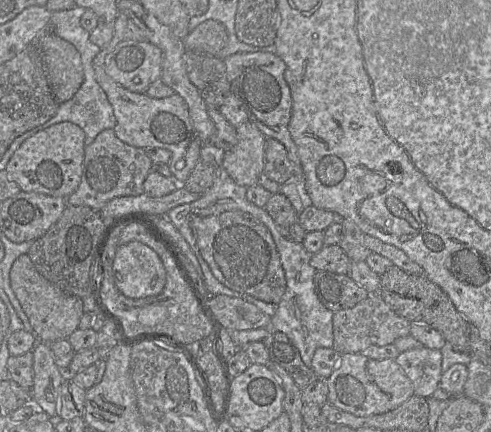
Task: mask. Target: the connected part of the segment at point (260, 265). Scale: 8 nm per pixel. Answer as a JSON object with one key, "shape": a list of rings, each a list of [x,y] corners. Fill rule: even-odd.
{"shape":[[[240,210],[226,211],[219,215],[196,216],[190,220],[201,256],[214,277],[230,290],[249,295],[266,303],[278,304],[286,290],[286,279],[280,257],[268,228],[257,218]]]}

